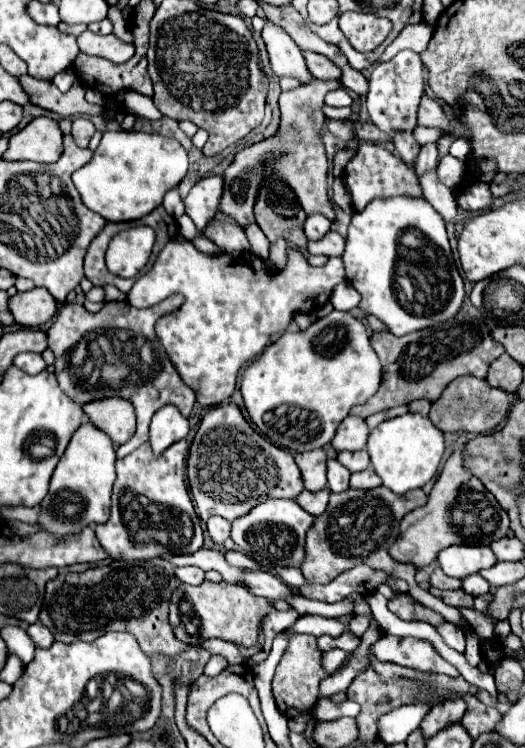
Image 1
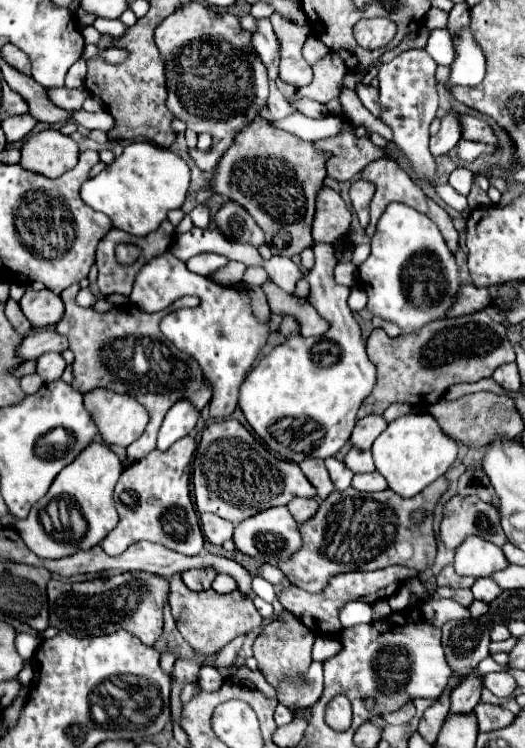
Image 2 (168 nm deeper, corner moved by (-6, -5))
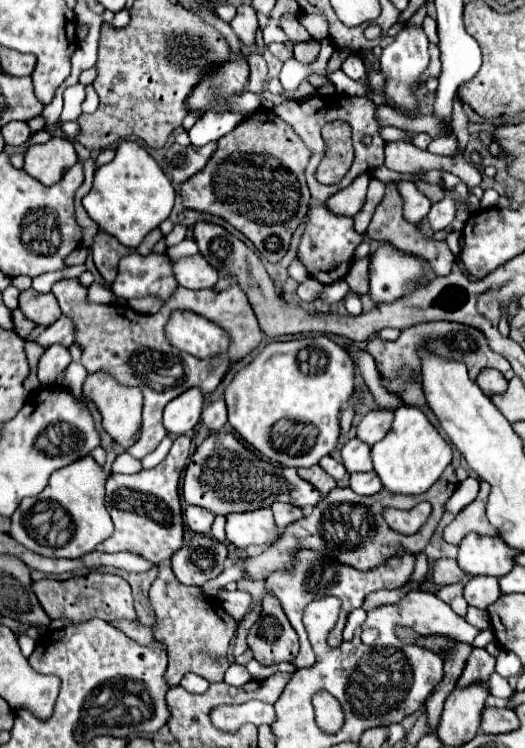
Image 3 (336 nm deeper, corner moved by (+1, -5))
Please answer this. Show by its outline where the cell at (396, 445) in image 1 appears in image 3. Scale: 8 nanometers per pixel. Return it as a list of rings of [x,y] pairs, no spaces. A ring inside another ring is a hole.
[[[399,407],[395,411],[395,421],[391,431],[373,445],[371,449],[375,473],[383,481],[385,489],[403,495],[425,493],[451,463],[451,445],[439,435],[425,413],[417,407]]]

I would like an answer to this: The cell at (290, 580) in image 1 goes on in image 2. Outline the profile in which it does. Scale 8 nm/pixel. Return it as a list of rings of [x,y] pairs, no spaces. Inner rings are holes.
[[[262,565],[262,569],[258,571],[258,575],[266,577],[270,583],[273,585],[280,584],[284,581],[285,575],[277,567],[272,567],[272,565]]]

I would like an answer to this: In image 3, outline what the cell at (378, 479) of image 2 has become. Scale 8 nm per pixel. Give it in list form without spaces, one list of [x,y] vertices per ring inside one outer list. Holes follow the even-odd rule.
[[[375,471],[367,473],[351,473],[351,485],[349,485],[357,495],[373,495],[383,489],[383,483],[379,481]]]

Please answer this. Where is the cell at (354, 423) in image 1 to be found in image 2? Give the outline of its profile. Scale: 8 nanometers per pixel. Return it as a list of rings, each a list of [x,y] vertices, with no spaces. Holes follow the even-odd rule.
[[[368,415],[360,421],[356,421],[356,427],[350,435],[350,445],[362,451],[368,451],[374,443],[374,439],[386,429],[386,421],[380,415]]]

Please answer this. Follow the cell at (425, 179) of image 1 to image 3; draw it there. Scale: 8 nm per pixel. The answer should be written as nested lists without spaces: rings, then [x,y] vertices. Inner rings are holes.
[[[413,23],[405,25],[399,35],[387,45],[383,47],[381,51],[381,73],[385,75],[385,91],[387,91],[387,97],[391,101],[395,101],[397,105],[401,105],[405,111],[411,111],[415,113],[415,105],[417,105],[417,99],[415,99],[415,87],[419,83],[419,75],[427,69],[429,65],[429,39],[425,35],[425,31]]]

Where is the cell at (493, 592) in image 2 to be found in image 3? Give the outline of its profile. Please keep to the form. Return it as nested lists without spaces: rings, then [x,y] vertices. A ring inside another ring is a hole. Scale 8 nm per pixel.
[[[473,577],[465,585],[465,599],[469,605],[477,609],[487,609],[501,597],[497,577]]]

